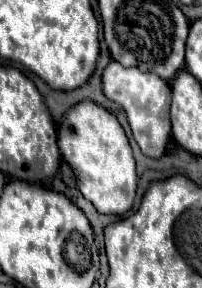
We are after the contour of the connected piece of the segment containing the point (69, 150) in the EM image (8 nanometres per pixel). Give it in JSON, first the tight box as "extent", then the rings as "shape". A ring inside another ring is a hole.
{"extent":[57,101,137,215],"shape":[[[81,101],[71,107],[57,129],[57,145],[63,159],[77,177],[79,191],[89,199],[99,213],[123,215],[133,207],[137,189],[135,159],[119,119],[95,101]]]}

